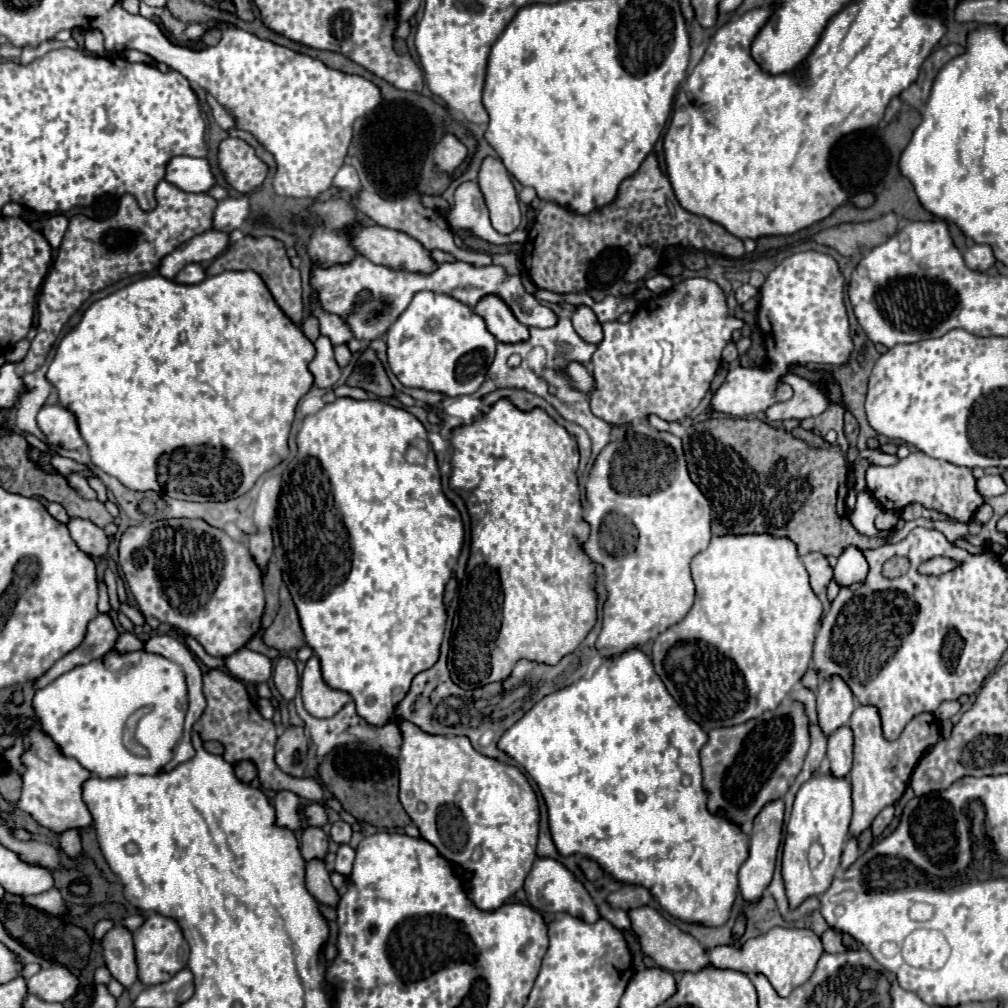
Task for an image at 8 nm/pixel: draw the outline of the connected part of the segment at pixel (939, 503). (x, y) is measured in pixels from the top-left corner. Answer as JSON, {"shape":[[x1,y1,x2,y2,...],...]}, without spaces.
{"shape":[[914,452,908,458,902,458,894,466,870,464,866,470,866,484,868,484,868,492,870,491,886,510,899,511,912,502,918,502,924,508,942,512,958,522,970,522,974,512,984,502,980,492,976,490,976,478,972,476,970,468,962,468,946,460,930,458,924,452]]}

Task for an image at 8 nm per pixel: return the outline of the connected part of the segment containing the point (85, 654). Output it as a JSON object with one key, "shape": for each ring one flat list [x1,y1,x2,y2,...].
{"shape":[[98,614,88,624,88,632,86,632,84,642,76,650,72,650,70,654,60,658,42,678,38,678,34,682,34,688,40,690,42,686,50,684,52,680,62,676,64,672,72,670,74,666,80,666,84,662,92,662,92,660,104,656,108,650,114,648,116,640,118,640,118,630,116,630,116,626,112,622,112,616,110,614]]}

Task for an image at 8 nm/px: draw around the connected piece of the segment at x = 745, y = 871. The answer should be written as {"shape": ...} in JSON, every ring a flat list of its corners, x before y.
{"shape":[[776,800,770,802,762,808,762,812,754,820,754,828,748,840,748,860,742,864,738,872,738,886,740,894,746,902,758,902,762,898,762,892,770,886,772,874,774,874,774,864,776,864,776,854,782,838,782,816,784,816,784,802]]}

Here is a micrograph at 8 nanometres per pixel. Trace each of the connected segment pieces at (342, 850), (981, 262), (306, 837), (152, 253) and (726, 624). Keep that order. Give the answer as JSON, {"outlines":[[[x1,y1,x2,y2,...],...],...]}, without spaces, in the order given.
{"outlines":[[[342,844,336,852,334,870,340,872,342,876,348,876,352,872,352,864,354,864,354,850,348,844]],[[974,244,974,246,970,246,964,252,964,260,966,260,968,268,978,270,978,272,990,270,994,266,994,262,996,262,996,258,992,254,992,248,988,244]],[[306,826,302,828,302,856,304,860,312,858,324,858,328,850,328,836,322,832,322,828]],[[162,180,158,186,158,206,152,212,144,212,134,196,124,194,120,198,118,212,112,218,92,220,84,214,72,216,58,248,58,258,54,260,38,294,38,334,24,358,24,370,34,372,44,364,64,322,82,306,84,300,90,298,90,294,118,282,120,278,158,270,164,256,174,252,192,236,210,230,216,204,218,202,210,194,188,194]],[[712,536,710,546,692,558,696,600,686,618,662,632,652,646,652,664,670,696,704,728,736,726,776,708,804,676,812,658,822,602,812,592,796,544,784,536]]]}

